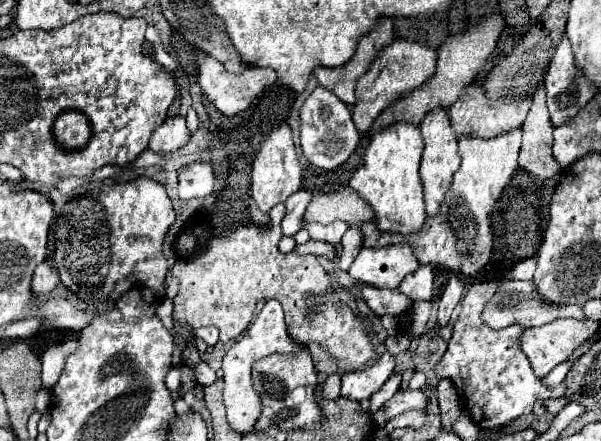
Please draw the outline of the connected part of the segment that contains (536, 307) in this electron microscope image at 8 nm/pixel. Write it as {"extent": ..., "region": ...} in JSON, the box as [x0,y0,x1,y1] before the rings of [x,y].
{"extent":[483,280,585,328],"region":[[[503,280],[493,296],[493,300],[487,304],[483,310],[483,322],[491,328],[505,328],[509,324],[521,324],[525,328],[531,326],[543,326],[547,322],[553,322],[555,318],[575,318],[575,320],[585,320],[585,312],[581,306],[553,306],[545,304],[539,300],[535,292],[533,282],[519,282],[519,280]]]}

